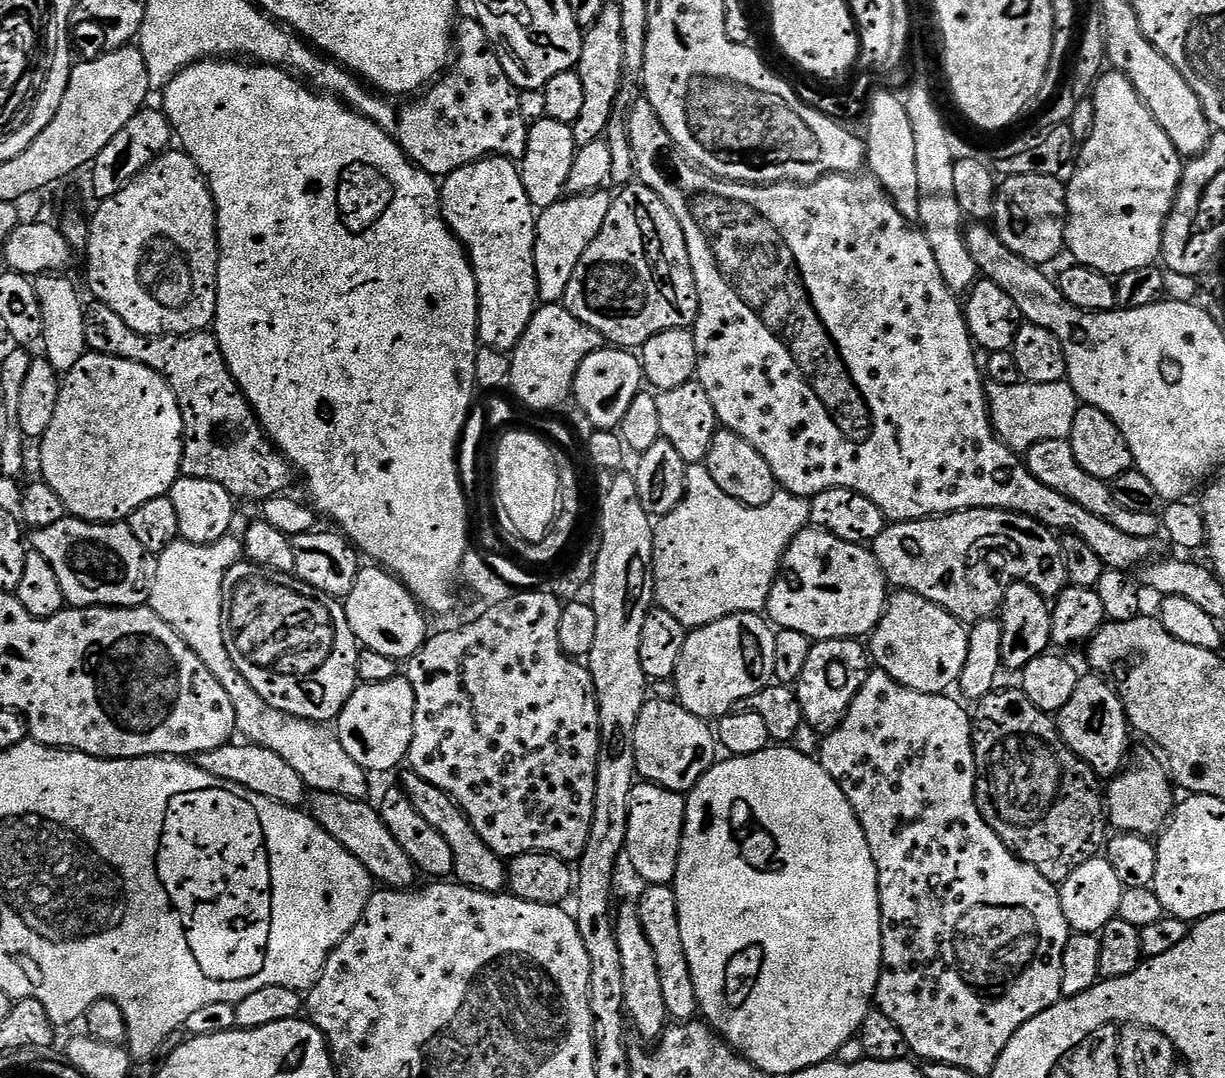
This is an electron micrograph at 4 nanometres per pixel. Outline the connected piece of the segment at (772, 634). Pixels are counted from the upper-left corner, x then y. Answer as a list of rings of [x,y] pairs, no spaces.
[[[755,612],[730,614],[726,618],[718,618],[718,622],[710,622],[701,628],[691,629],[682,648],[682,658],[678,658],[674,677],[679,694],[678,703],[686,710],[690,710],[690,714],[709,722],[719,721],[720,717],[739,709],[746,698],[770,687],[775,680],[776,632],[763,615]]]

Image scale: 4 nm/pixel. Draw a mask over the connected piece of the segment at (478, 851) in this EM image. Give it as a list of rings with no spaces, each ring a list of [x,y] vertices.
[[[414,771],[405,772],[403,791],[411,798],[418,814],[422,814],[422,818],[426,818],[426,822],[430,822],[430,826],[434,826],[434,830],[438,830],[438,834],[442,834],[442,838],[446,838],[446,842],[450,842],[450,848],[454,850],[455,879],[467,888],[479,892],[503,893],[508,883],[508,870],[502,857],[494,854],[494,850],[490,850],[490,846],[482,842],[482,838],[468,821],[467,814],[457,806],[450,794],[438,790],[438,786],[426,782]]]

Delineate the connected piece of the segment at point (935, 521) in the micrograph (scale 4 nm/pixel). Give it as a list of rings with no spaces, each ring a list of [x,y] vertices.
[[[968,508],[964,512],[949,512],[946,516],[892,522],[885,526],[870,547],[889,585],[906,592],[917,592],[968,626],[995,617],[1004,602],[1006,590],[1014,583],[1028,584],[1046,598],[1059,596],[1070,584],[1061,537],[1053,529],[1039,524],[1023,512],[1004,512],[1000,508]]]

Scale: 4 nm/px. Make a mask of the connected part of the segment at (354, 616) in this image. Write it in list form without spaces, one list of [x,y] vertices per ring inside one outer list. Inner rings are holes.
[[[379,566],[361,567],[358,582],[354,582],[354,590],[350,590],[343,605],[357,641],[367,651],[386,654],[386,658],[391,660],[407,661],[408,657],[420,651],[430,635],[424,621],[426,612],[420,601],[400,579]]]

